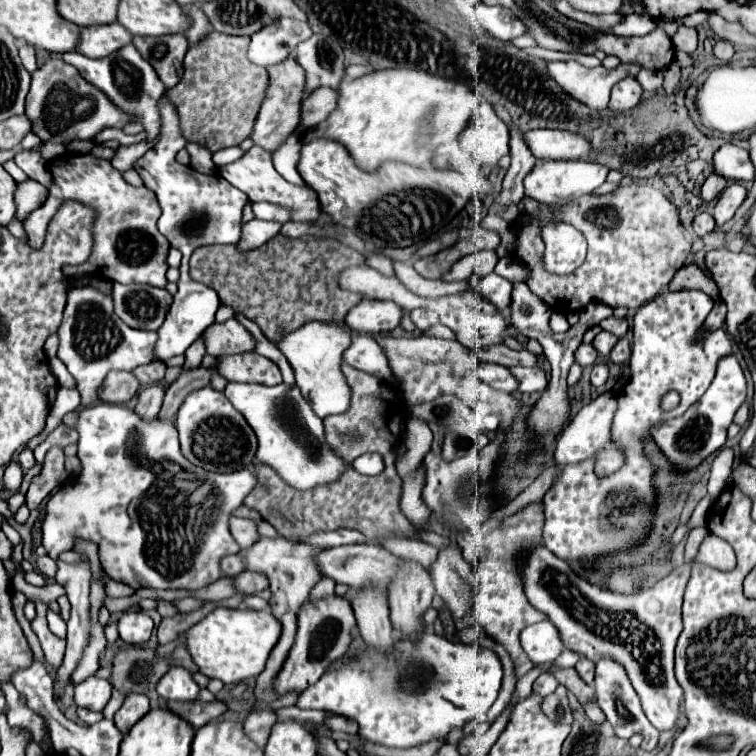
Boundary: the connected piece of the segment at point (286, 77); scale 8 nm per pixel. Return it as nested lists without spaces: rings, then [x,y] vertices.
[[[294,56],[286,58],[286,62],[268,66],[268,74],[270,74],[270,88],[266,92],[264,104],[260,108],[260,114],[256,118],[254,124],[254,132],[252,132],[252,140],[256,146],[272,152],[274,148],[278,148],[282,144],[282,140],[296,130],[298,120],[300,120],[300,102],[302,102],[302,90],[306,88],[306,80],[304,80],[304,70],[302,66],[298,66],[298,60]]]

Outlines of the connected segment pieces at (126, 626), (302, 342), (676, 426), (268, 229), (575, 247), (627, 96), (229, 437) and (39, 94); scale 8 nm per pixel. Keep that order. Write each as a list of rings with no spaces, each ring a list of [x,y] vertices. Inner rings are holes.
[[[124,612],[118,620],[118,634],[130,646],[140,646],[148,642],[154,622],[144,612]]]
[[[310,322],[302,326],[300,330],[284,336],[276,346],[280,352],[288,358],[296,386],[302,390],[302,396],[310,402],[314,414],[318,418],[326,418],[332,414],[342,414],[350,408],[350,386],[346,384],[342,372],[340,372],[340,362],[342,362],[342,352],[346,346],[350,346],[350,330],[348,328],[338,328],[322,322]]]
[[[728,354],[726,358],[718,360],[718,372],[712,382],[712,386],[704,392],[704,396],[692,404],[686,414],[666,420],[662,424],[656,424],[650,428],[650,438],[658,444],[660,452],[672,462],[678,470],[692,470],[700,466],[712,452],[724,446],[726,442],[726,430],[732,424],[732,418],[736,410],[746,400],[746,378],[744,372],[736,360],[734,354]]]
[[[250,220],[242,226],[242,238],[236,244],[238,250],[254,250],[262,244],[266,244],[270,238],[274,238],[280,232],[278,222],[264,222],[264,220]]]
[[[544,220],[540,224],[540,236],[546,244],[546,270],[556,274],[568,274],[584,262],[586,238],[574,226],[568,226],[566,222]]]
[[[624,78],[612,88],[612,96],[610,96],[610,104],[608,106],[612,110],[626,112],[626,110],[634,108],[640,102],[642,94],[644,94],[644,90],[642,90],[642,86],[638,84],[636,78]]]
[[[212,386],[200,388],[186,396],[178,410],[176,428],[180,434],[182,454],[196,466],[210,472],[236,472],[252,466],[256,454],[256,434],[244,416],[230,404],[224,392]]]
[[[62,58],[48,60],[42,68],[38,68],[32,74],[30,92],[26,96],[26,116],[32,122],[32,132],[40,140],[60,142],[68,146],[72,140],[92,140],[98,132],[104,128],[124,128],[130,122],[136,122],[136,118],[130,118],[130,114],[122,114],[102,90],[96,86],[90,86],[74,66],[62,62]]]

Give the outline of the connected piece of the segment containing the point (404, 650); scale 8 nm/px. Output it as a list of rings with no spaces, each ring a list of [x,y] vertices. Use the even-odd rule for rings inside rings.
[[[424,632],[416,642],[396,640],[394,652],[388,656],[382,656],[374,650],[364,650],[340,670],[322,674],[322,678],[314,686],[306,688],[298,696],[296,706],[338,712],[356,720],[360,724],[360,736],[368,738],[370,742],[396,748],[412,748],[426,744],[432,738],[446,736],[452,728],[462,728],[474,716],[486,714],[498,698],[500,684],[502,664],[492,650],[476,644],[450,642],[438,634]]]

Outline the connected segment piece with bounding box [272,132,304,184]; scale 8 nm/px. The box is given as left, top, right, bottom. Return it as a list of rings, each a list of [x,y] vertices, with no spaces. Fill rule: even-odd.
[[[294,132],[284,146],[280,146],[272,158],[274,158],[274,166],[276,170],[292,184],[304,184],[302,176],[298,176],[298,160],[300,160],[300,140],[298,140],[298,132]]]

